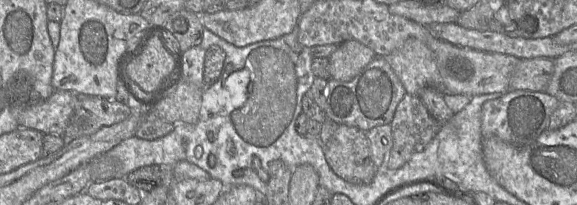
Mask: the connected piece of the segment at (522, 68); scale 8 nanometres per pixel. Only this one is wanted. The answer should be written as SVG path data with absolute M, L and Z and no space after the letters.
M520 59L510 78L510 90L545 92L553 72L553 59Z

